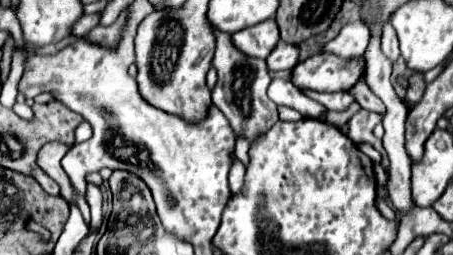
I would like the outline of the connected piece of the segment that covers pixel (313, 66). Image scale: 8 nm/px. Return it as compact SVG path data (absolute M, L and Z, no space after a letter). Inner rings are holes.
M315 54L299 62L291 70L291 82L299 90L315 92L343 92L349 90L363 72L363 60L343 60L335 54Z

